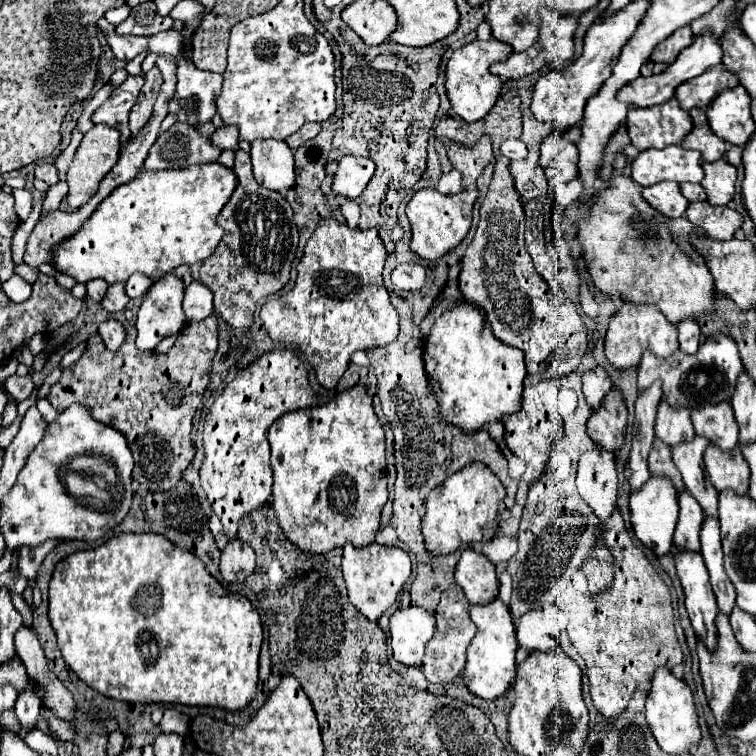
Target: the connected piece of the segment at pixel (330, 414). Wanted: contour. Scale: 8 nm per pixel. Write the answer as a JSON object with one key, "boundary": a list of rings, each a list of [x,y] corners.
{"boundary":[[[357,384],[323,406],[311,406],[283,414],[267,432],[273,468],[273,510],[285,536],[303,552],[325,554],[331,548],[353,544],[355,548],[375,542],[381,510],[387,502],[385,432],[373,410],[367,388]]]}

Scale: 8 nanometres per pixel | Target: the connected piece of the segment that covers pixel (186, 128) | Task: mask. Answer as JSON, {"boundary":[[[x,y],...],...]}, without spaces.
{"boundary":[[[175,122],[151,146],[143,168],[145,170],[187,168],[193,164],[215,162],[219,158],[219,154],[221,154],[221,150],[215,148],[209,142],[209,138],[201,136],[193,126]]]}

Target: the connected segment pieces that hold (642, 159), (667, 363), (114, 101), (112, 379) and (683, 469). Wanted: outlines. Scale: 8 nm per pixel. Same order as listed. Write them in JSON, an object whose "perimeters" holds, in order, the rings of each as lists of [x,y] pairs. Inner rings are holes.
{"perimeters":[[[[681,146],[645,150],[631,162],[631,178],[643,188],[663,180],[673,180],[677,184],[701,182],[701,154],[697,150],[683,150]]],[[[713,334],[709,336],[697,354],[689,356],[685,352],[675,352],[669,358],[657,358],[651,352],[645,352],[637,370],[637,390],[649,388],[655,380],[661,380],[663,388],[663,400],[671,404],[671,408],[699,408],[705,404],[719,404],[723,400],[731,400],[737,378],[745,372],[745,366],[739,358],[737,342],[731,336],[725,334]]],[[[127,76],[127,80],[111,92],[111,96],[95,110],[91,120],[95,124],[107,124],[121,128],[121,142],[129,138],[129,112],[143,86],[143,76]]],[[[211,314],[201,322],[187,322],[177,342],[165,354],[137,350],[135,336],[135,326],[129,324],[125,342],[117,352],[107,350],[101,336],[91,336],[87,352],[63,370],[61,380],[53,384],[47,398],[57,412],[79,402],[93,410],[95,420],[103,424],[111,420],[113,428],[129,440],[135,458],[133,480],[149,492],[161,492],[177,486],[195,456],[195,444],[189,434],[211,378],[219,342],[219,320]]],[[[695,436],[691,442],[677,444],[671,448],[673,462],[679,468],[685,488],[691,492],[691,496],[701,504],[705,516],[717,516],[717,496],[719,492],[713,488],[713,484],[707,480],[703,470],[703,452],[707,448],[707,440],[701,436]]]]}

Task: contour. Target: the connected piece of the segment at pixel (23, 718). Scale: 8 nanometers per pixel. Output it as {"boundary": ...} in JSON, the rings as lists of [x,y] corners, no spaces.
{"boundary":[[[27,686],[25,692],[19,694],[17,698],[17,704],[15,704],[15,714],[21,722],[23,728],[35,728],[37,726],[37,718],[39,718],[39,696],[35,694],[35,686]]]}

